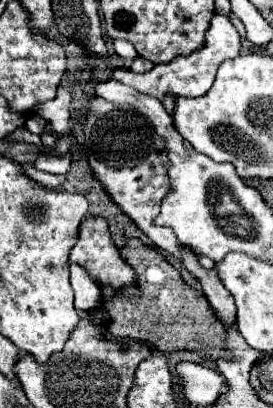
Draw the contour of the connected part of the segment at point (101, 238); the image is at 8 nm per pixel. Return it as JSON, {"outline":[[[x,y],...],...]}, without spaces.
{"outline":[[[86,218],[82,222],[80,238],[70,250],[70,262],[84,266],[100,284],[122,288],[136,282],[136,274],[122,262],[104,218]]]}

